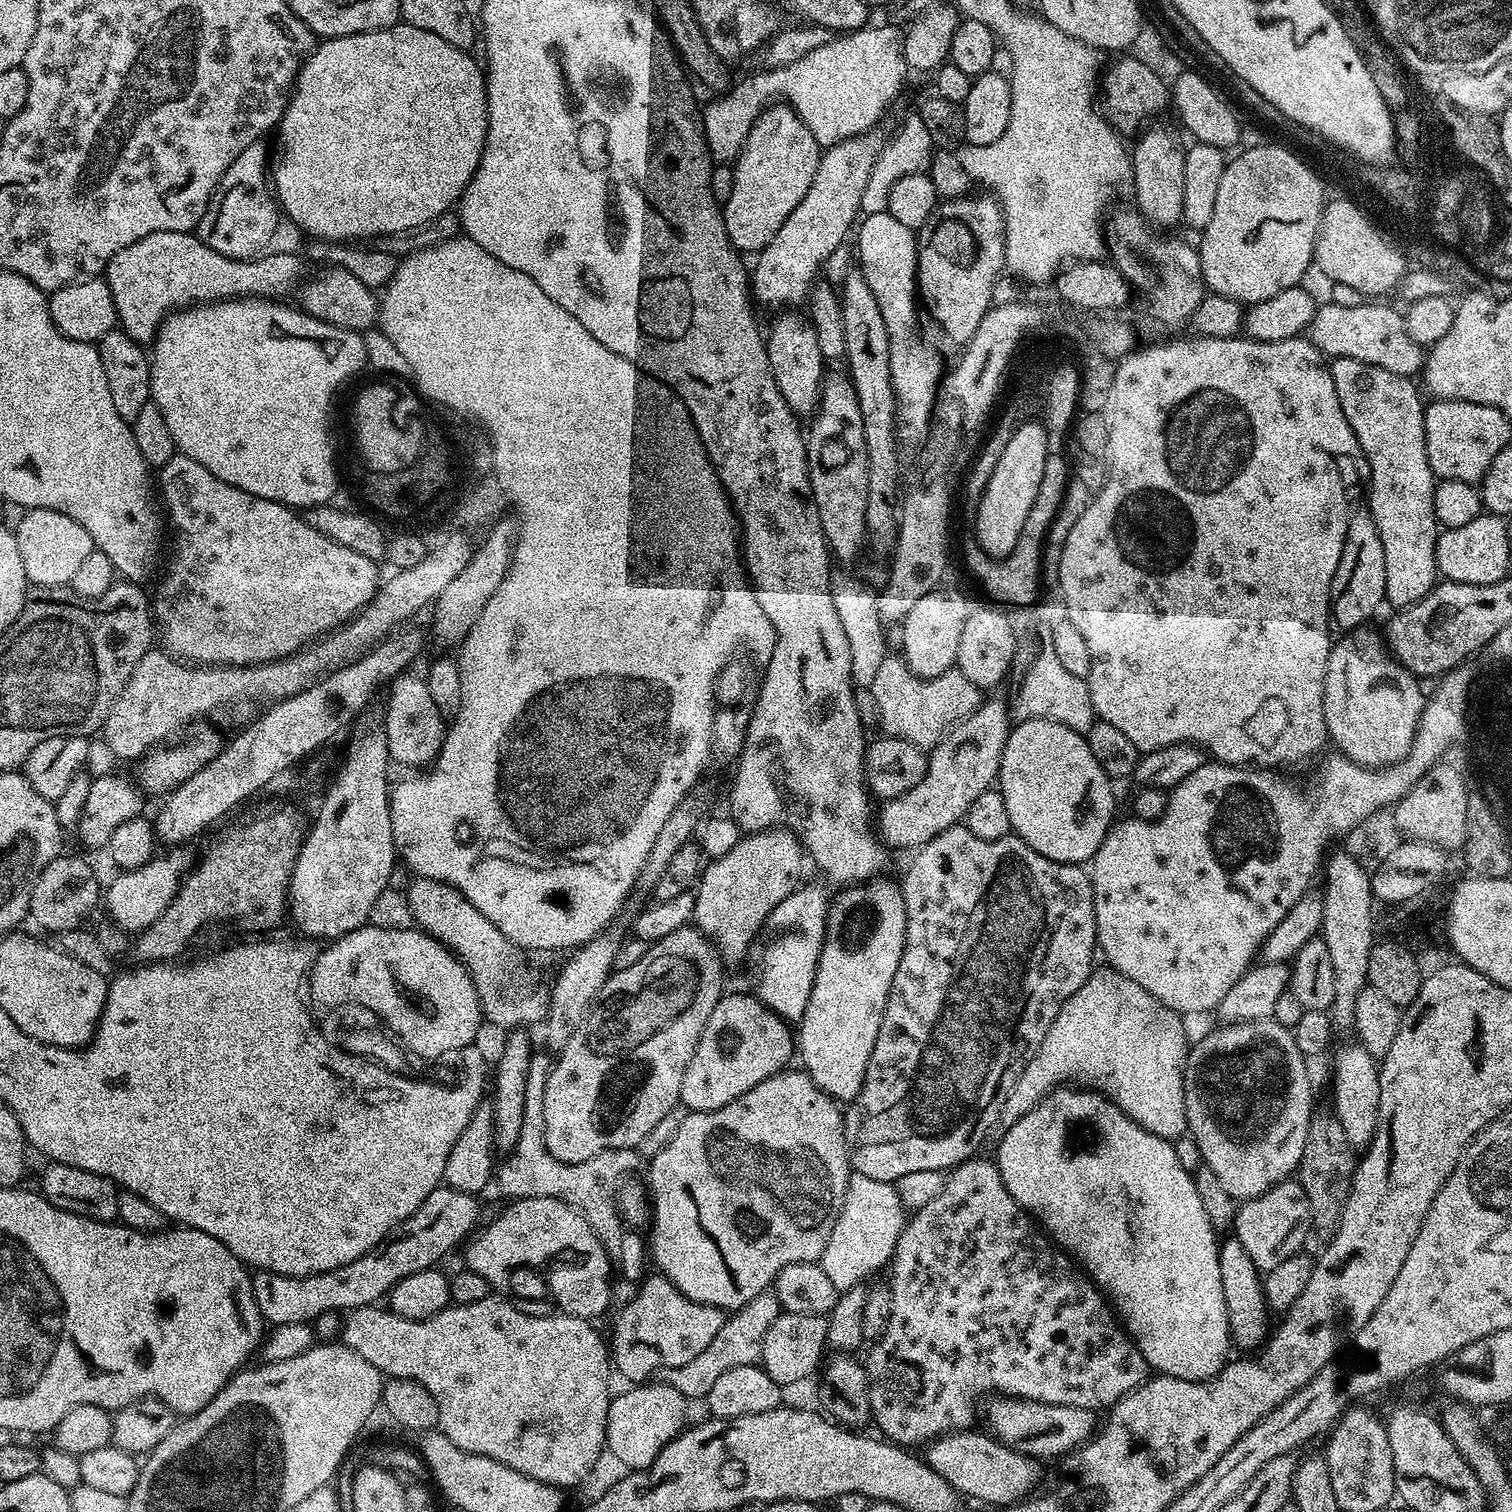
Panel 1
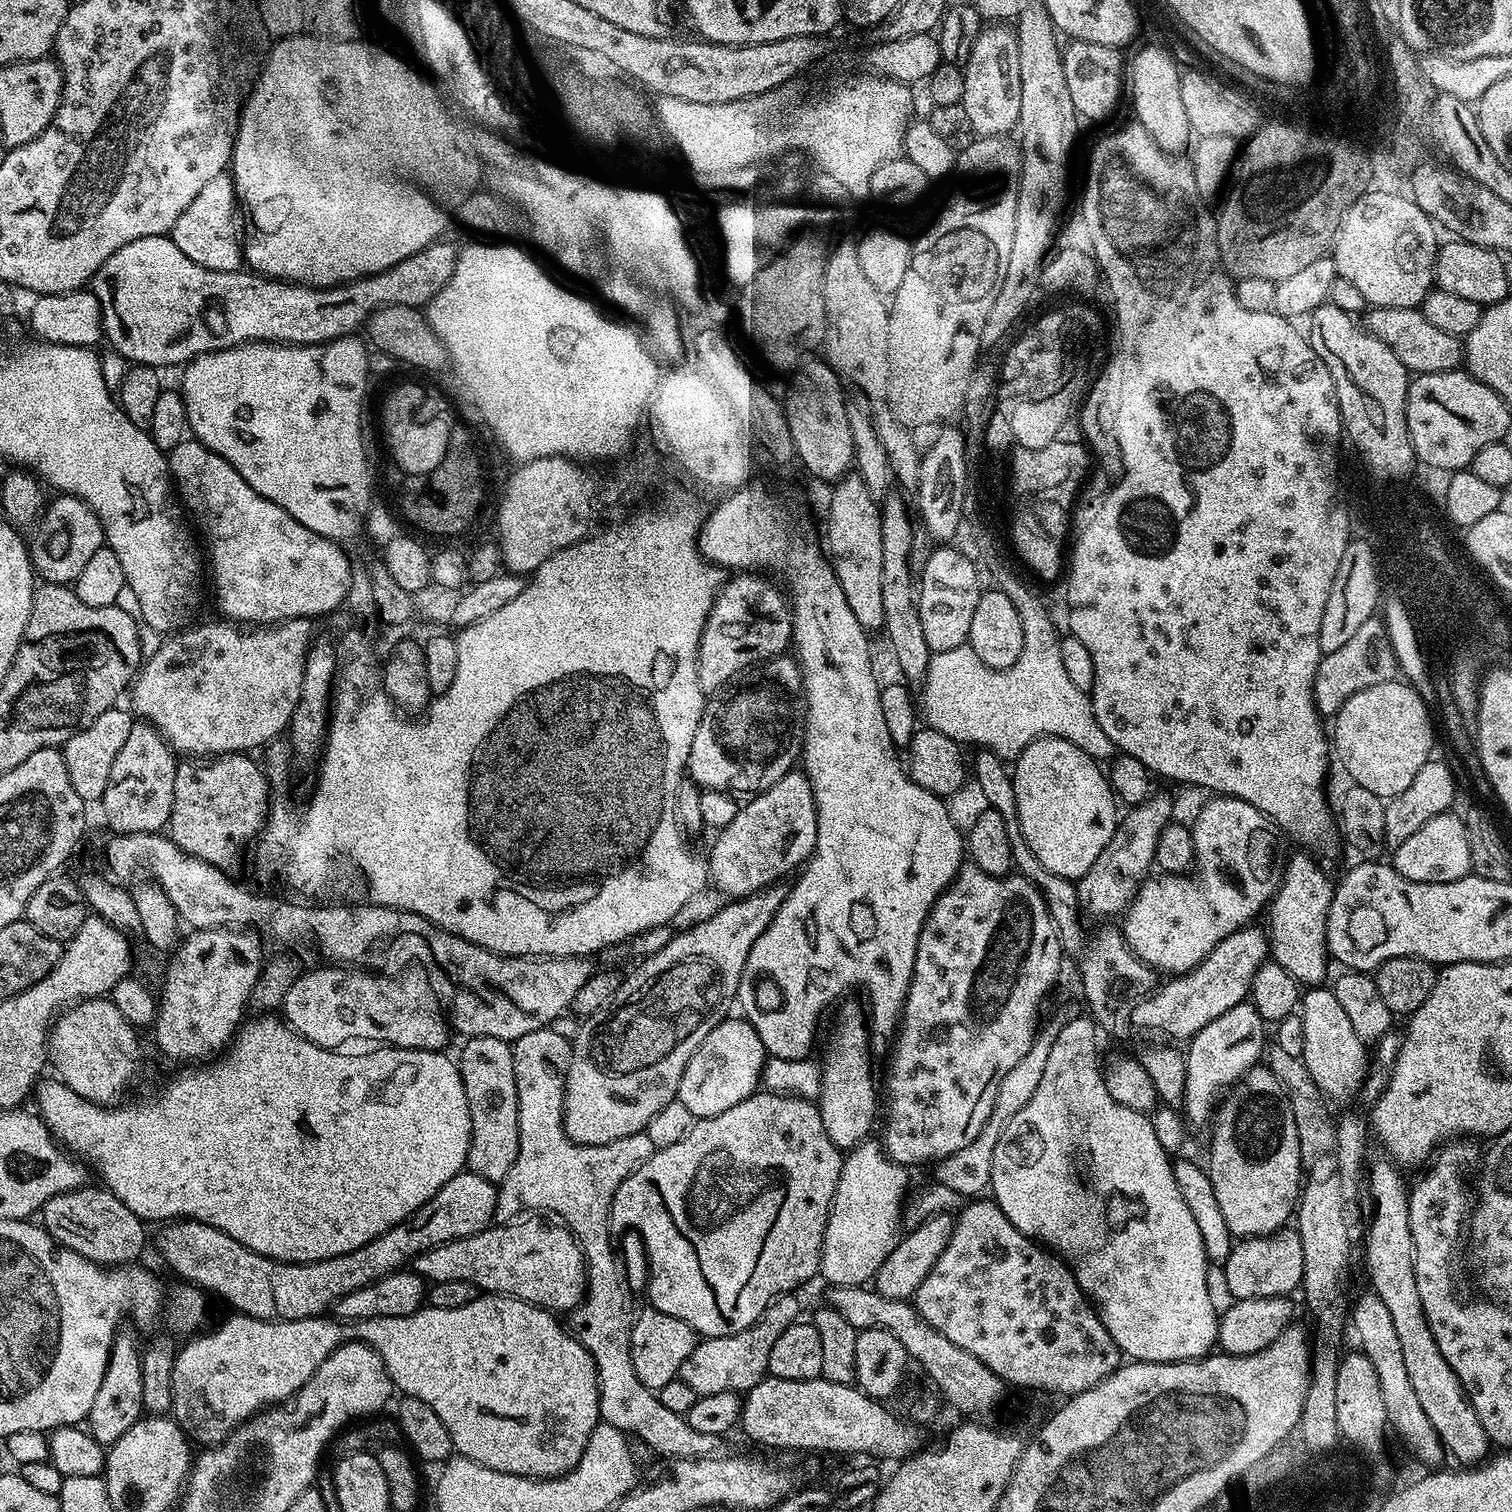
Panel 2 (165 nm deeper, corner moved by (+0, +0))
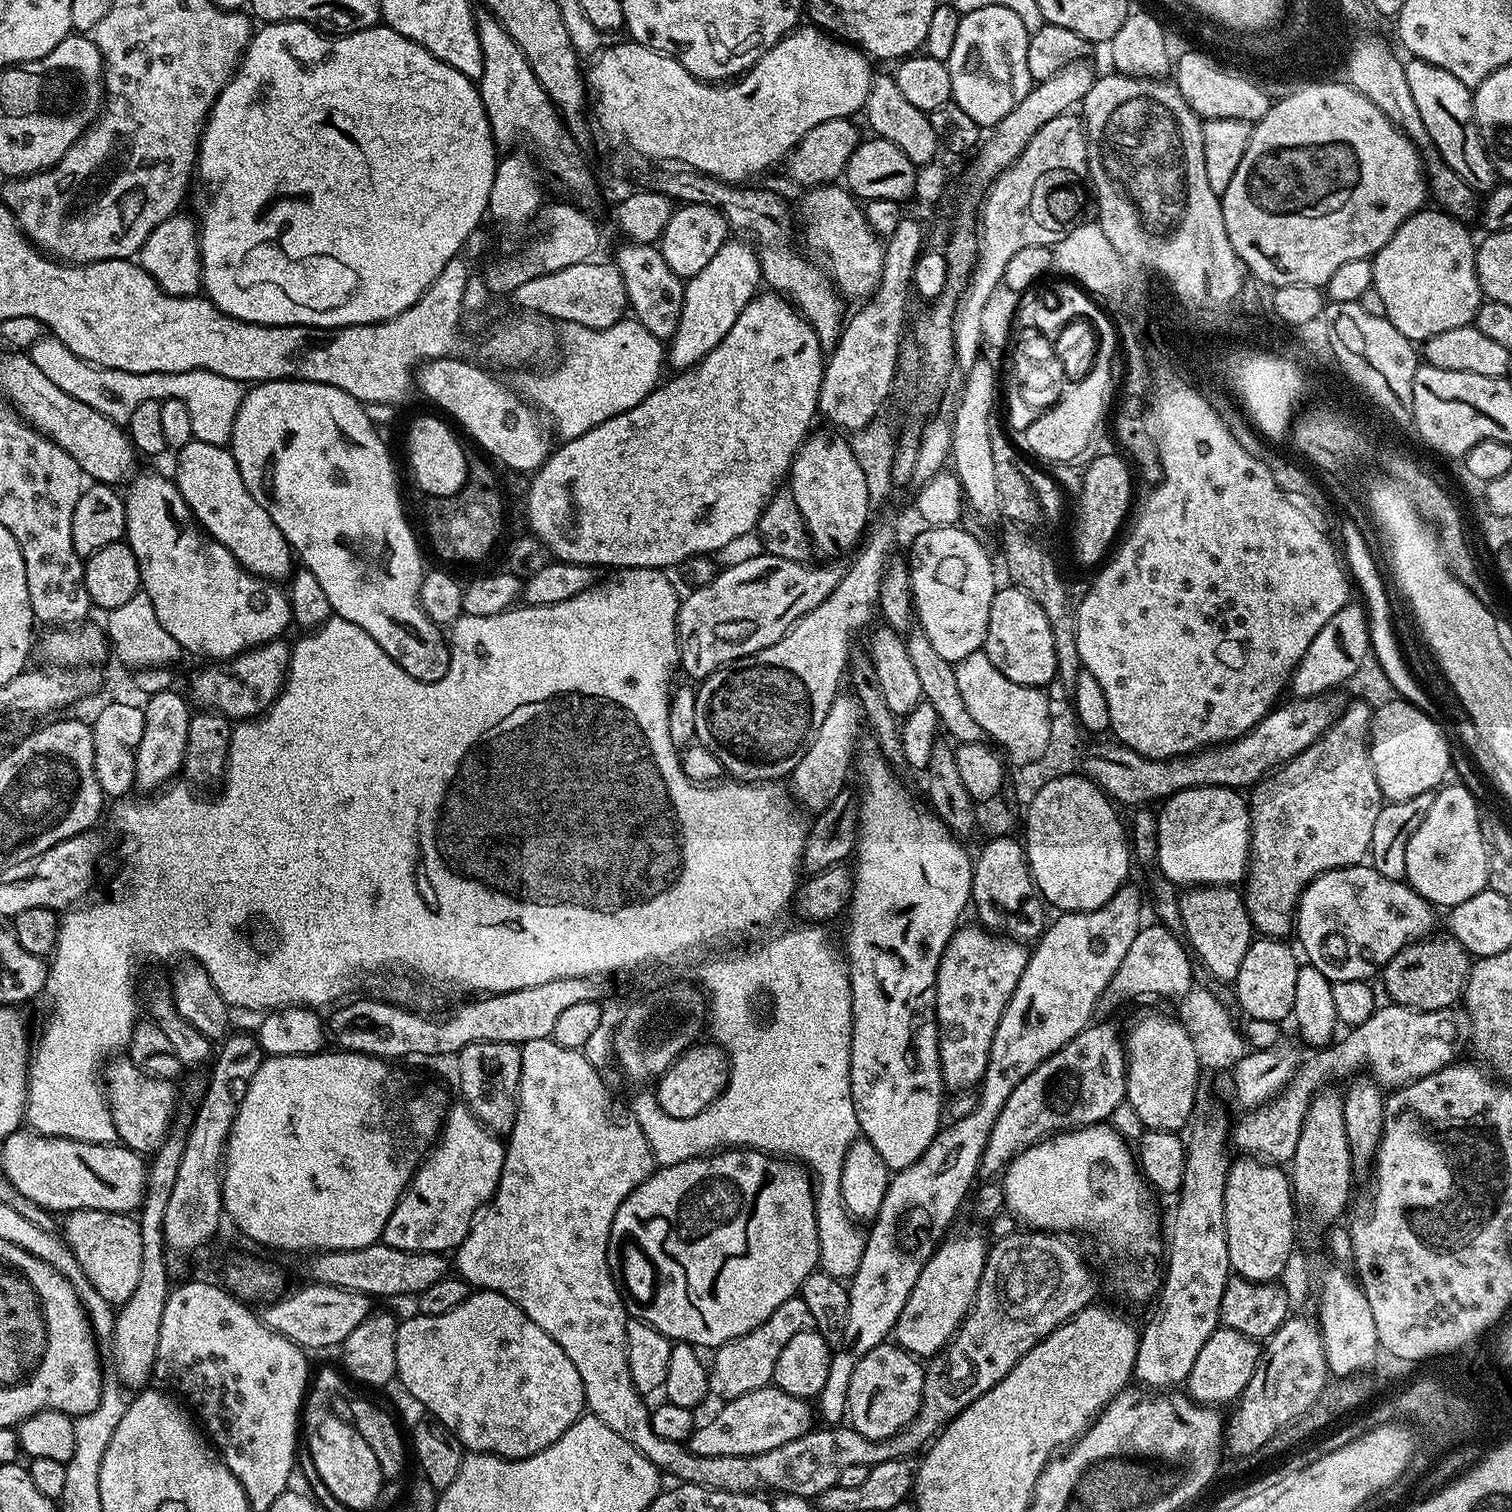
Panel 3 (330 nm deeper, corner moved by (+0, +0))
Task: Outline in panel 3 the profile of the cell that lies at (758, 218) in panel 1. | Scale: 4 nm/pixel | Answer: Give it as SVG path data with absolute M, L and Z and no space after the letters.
M740 238L725 240L718 254L706 262L703 270L687 277L682 314L666 352L667 363L673 364L673 369L687 370L706 358L706 354L710 354L710 350L714 350L714 346L730 334L730 326L738 322L738 314L742 314L744 307L757 295L761 284L760 257L756 255L753 245Z

